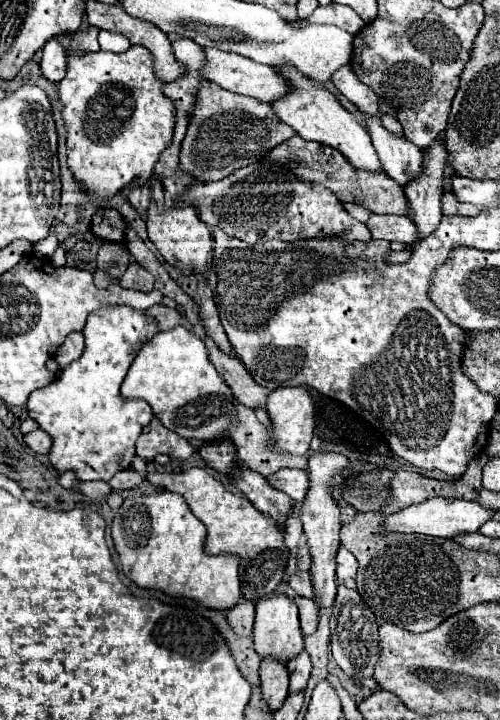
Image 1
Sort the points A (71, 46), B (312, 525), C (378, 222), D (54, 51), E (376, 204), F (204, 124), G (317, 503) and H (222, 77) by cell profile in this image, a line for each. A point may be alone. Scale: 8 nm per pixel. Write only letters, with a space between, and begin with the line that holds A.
A
B G
C
D
E
F
H

